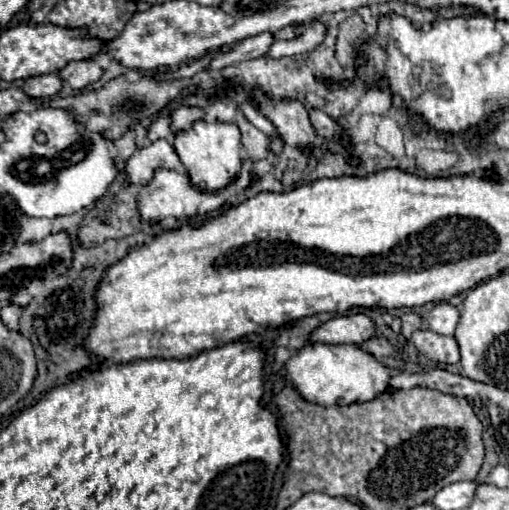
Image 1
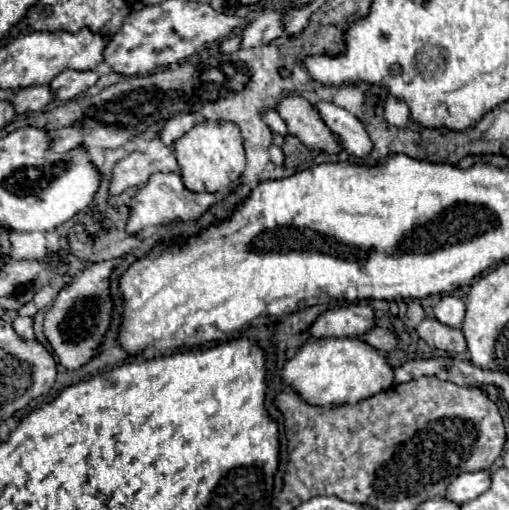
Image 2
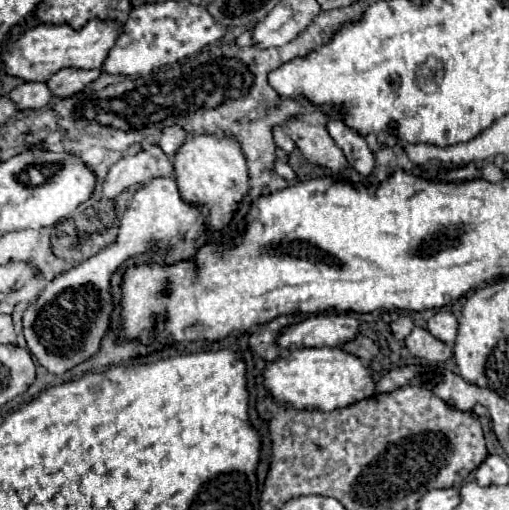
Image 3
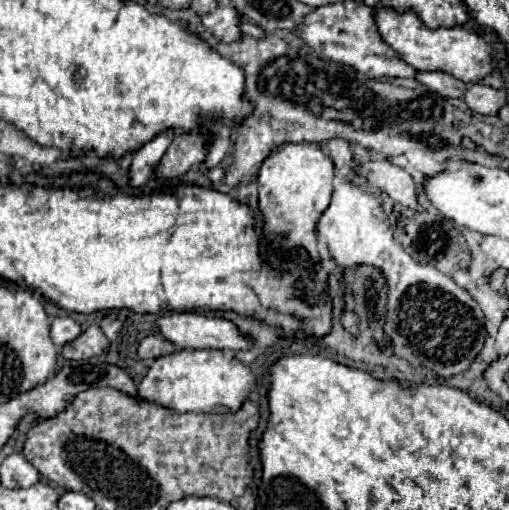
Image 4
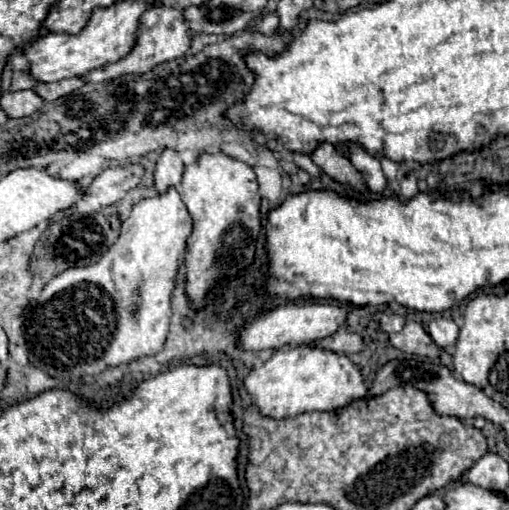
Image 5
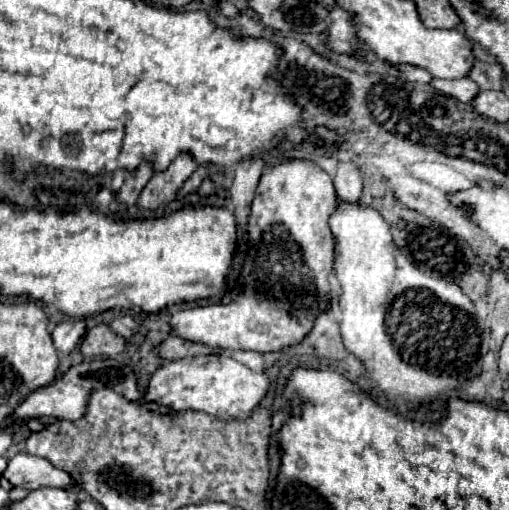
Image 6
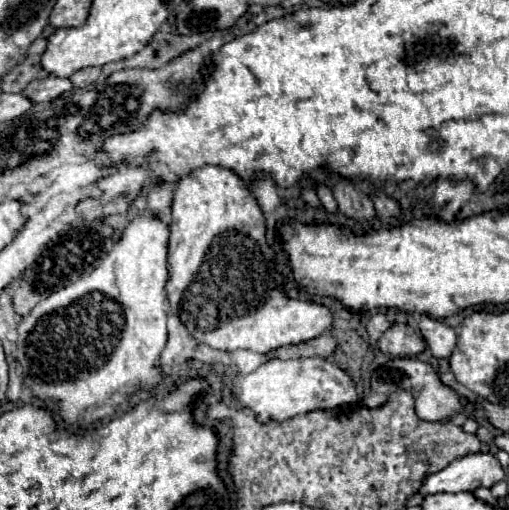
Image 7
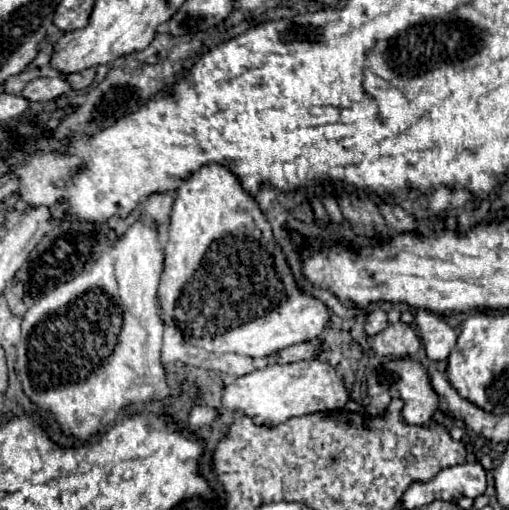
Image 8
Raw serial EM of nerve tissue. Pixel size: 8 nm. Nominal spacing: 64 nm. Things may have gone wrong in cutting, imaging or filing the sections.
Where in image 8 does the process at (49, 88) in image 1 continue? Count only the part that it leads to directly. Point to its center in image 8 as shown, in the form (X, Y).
(6, 106)

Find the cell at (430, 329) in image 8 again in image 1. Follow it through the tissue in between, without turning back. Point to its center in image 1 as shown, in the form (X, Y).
(443, 320)

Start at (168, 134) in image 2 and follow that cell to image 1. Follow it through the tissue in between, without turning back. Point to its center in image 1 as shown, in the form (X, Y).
(183, 119)

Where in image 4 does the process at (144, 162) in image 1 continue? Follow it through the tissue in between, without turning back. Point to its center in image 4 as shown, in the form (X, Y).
(397, 184)

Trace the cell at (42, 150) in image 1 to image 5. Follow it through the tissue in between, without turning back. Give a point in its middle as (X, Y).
(25, 197)

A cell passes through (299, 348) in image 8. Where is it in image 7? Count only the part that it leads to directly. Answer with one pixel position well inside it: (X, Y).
(322, 346)

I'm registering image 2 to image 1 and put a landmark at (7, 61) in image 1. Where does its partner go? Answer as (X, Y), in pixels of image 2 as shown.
(4, 71)

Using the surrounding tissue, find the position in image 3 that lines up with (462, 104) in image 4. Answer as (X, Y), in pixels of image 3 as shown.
(46, 104)

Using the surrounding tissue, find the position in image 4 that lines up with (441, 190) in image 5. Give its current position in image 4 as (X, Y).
(66, 194)

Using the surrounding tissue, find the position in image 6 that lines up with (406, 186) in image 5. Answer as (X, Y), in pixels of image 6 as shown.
(102, 190)

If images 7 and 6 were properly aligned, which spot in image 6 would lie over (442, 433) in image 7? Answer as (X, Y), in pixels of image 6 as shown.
(66, 433)

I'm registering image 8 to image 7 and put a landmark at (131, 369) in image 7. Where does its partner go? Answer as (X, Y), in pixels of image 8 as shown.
(130, 369)

